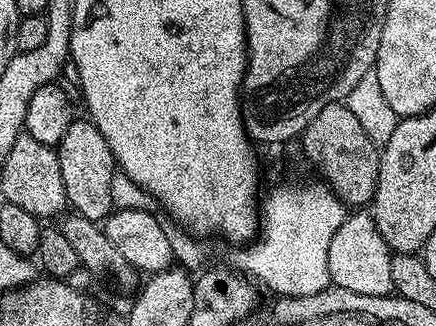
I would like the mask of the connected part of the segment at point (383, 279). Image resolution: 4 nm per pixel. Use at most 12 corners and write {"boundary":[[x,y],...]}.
{"boundary":[[350,213],[327,252],[332,285],[392,295],[393,251]]}

